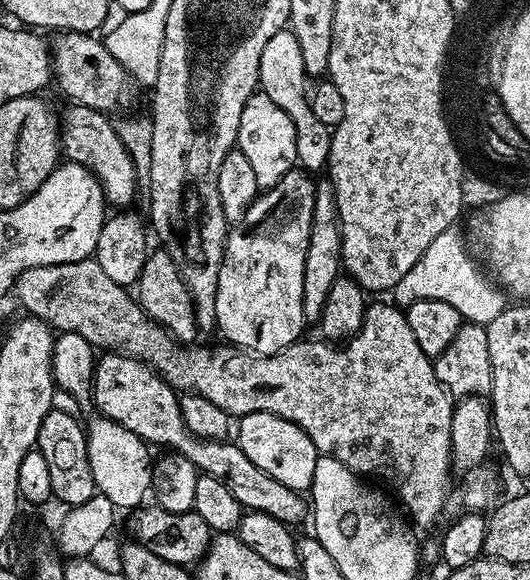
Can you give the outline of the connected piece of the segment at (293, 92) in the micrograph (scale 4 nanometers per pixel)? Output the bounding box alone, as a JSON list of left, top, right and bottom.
[257,27,333,171]

